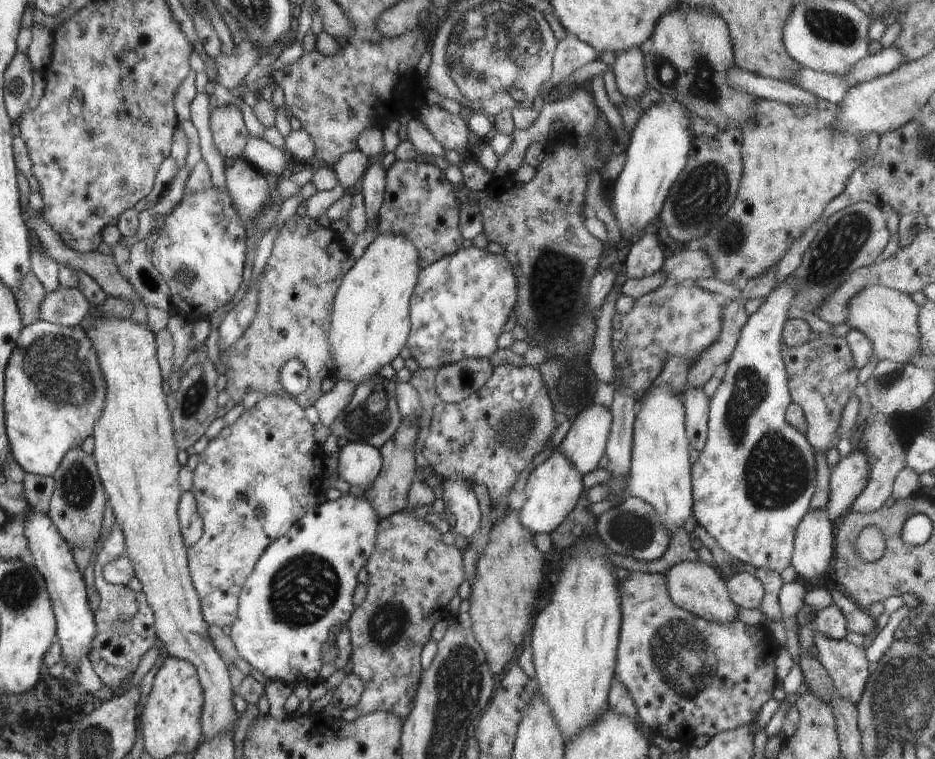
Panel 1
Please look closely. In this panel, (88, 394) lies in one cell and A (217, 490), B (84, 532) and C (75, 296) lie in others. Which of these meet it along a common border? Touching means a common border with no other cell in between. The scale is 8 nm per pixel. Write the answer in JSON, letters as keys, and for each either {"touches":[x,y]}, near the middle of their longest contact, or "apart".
{"A":"apart","B":{"touches":[63,459]},"C":{"touches":[58,323]}}

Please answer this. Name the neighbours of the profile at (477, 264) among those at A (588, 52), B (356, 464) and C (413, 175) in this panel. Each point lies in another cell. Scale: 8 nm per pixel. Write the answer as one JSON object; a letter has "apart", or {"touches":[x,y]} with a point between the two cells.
{"A":"apart","B":"apart","C":{"touches":[440,258]}}

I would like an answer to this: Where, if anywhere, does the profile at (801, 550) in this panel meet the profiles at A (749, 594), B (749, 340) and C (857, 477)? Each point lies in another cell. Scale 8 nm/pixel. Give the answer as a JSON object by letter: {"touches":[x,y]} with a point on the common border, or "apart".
{"A":"apart","B":{"touches":[794,535]},"C":{"touches":[828,516]}}

